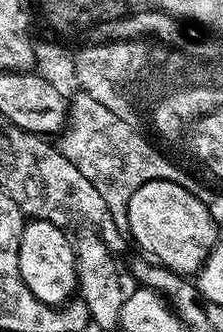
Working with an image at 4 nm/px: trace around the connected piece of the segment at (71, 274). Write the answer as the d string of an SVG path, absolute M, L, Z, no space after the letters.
M39 218L27 221L22 227L18 253L20 276L24 284L28 284L32 296L49 306L60 306L71 301L78 289L74 242L66 234L69 233L63 227Z

